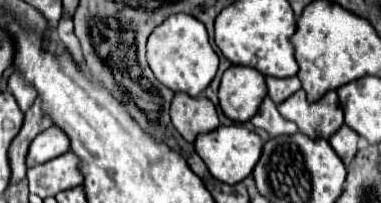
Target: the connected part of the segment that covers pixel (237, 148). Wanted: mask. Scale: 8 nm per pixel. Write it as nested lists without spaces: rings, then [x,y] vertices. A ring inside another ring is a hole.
[[[229,125],[229,127],[217,127],[211,133],[199,135],[195,141],[195,149],[197,155],[205,161],[207,169],[211,171],[211,175],[227,185],[235,185],[241,183],[245,177],[251,175],[255,163],[259,161],[261,155],[261,137],[249,129],[245,129],[243,125]]]

